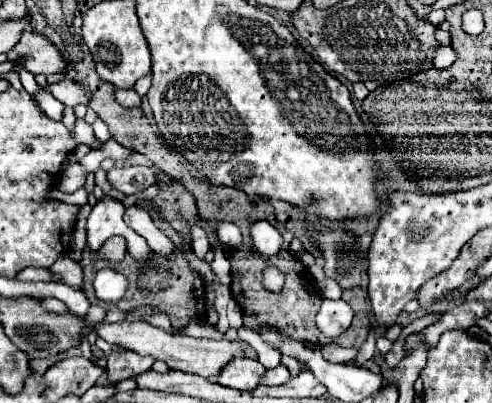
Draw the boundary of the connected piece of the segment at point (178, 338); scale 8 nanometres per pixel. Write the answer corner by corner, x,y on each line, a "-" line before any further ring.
101,321
95,329
97,329
97,335
101,339
105,339
107,343
127,347
131,351
137,351
139,355
151,355
151,357
167,363
175,371
195,373
195,375
201,375
201,377
211,379
211,381
217,379
221,369
231,359
247,357
243,341
227,341
227,339
215,341
215,339
193,339
193,337
185,337
185,335
169,335
163,329
153,327
149,323
125,323
125,321
105,323
105,321

